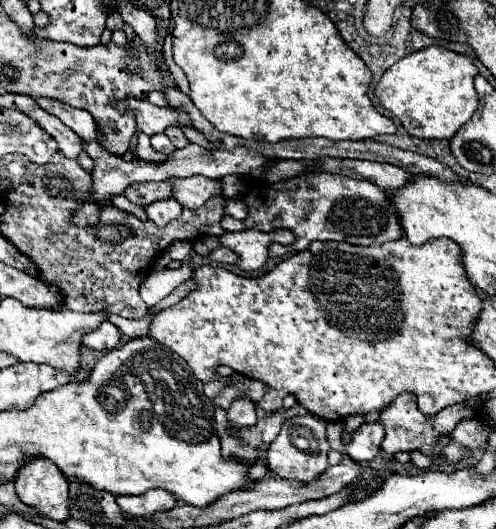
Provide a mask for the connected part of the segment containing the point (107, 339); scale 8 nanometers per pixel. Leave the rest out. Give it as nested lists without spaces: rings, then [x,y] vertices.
[[[102,321],[98,325],[98,329],[86,333],[86,337],[82,337],[84,347],[88,347],[92,351],[100,351],[100,353],[116,349],[120,345],[120,341],[122,341],[122,333],[110,321]]]

